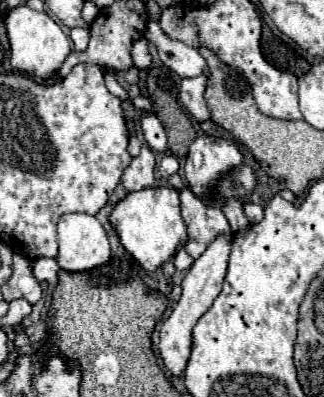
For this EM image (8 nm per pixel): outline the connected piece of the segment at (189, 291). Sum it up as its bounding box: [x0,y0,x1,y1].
[159,233,233,375]

